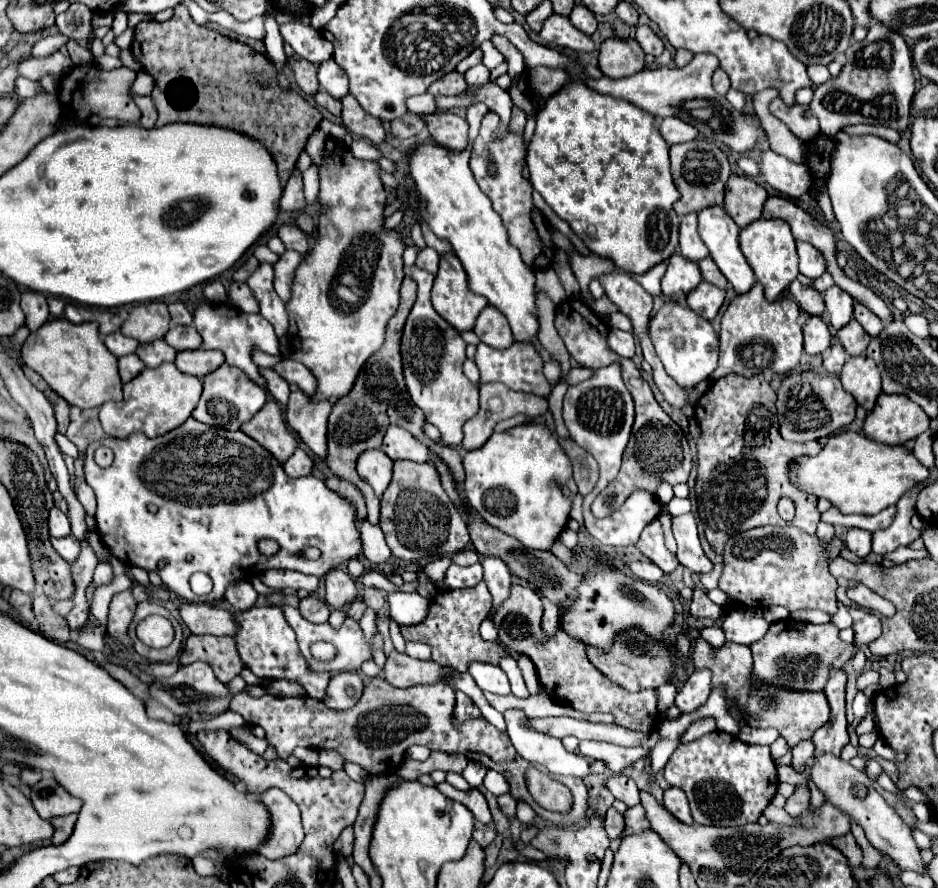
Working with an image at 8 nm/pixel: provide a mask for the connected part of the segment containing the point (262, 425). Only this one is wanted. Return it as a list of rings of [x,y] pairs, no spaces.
[[[268,400],[248,424],[242,424],[240,430],[250,438],[256,438],[280,462],[286,462],[298,446],[296,438],[284,422],[282,408],[274,400]]]

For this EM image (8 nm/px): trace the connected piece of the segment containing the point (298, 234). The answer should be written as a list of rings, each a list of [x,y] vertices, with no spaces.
[[[282,224],[280,230],[278,230],[278,236],[284,242],[286,250],[296,250],[300,254],[308,252],[308,238],[306,238],[306,234],[298,226]]]

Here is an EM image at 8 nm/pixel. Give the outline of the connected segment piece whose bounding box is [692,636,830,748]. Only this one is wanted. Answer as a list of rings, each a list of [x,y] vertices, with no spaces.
[[[698,636],[692,644],[692,664],[698,670],[706,668],[712,672],[712,688],[722,688],[728,700],[736,700],[746,724],[752,728],[776,728],[780,736],[786,738],[790,748],[802,740],[810,740],[812,732],[816,732],[830,718],[830,706],[824,692],[790,690],[774,684],[752,686],[752,654],[748,646],[724,642],[722,648],[712,648],[702,636]]]

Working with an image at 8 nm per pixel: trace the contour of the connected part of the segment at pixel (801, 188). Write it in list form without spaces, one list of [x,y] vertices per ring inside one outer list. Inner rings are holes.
[[[764,150],[758,162],[762,178],[788,198],[800,198],[810,190],[810,172],[802,164],[794,164],[788,158]]]

